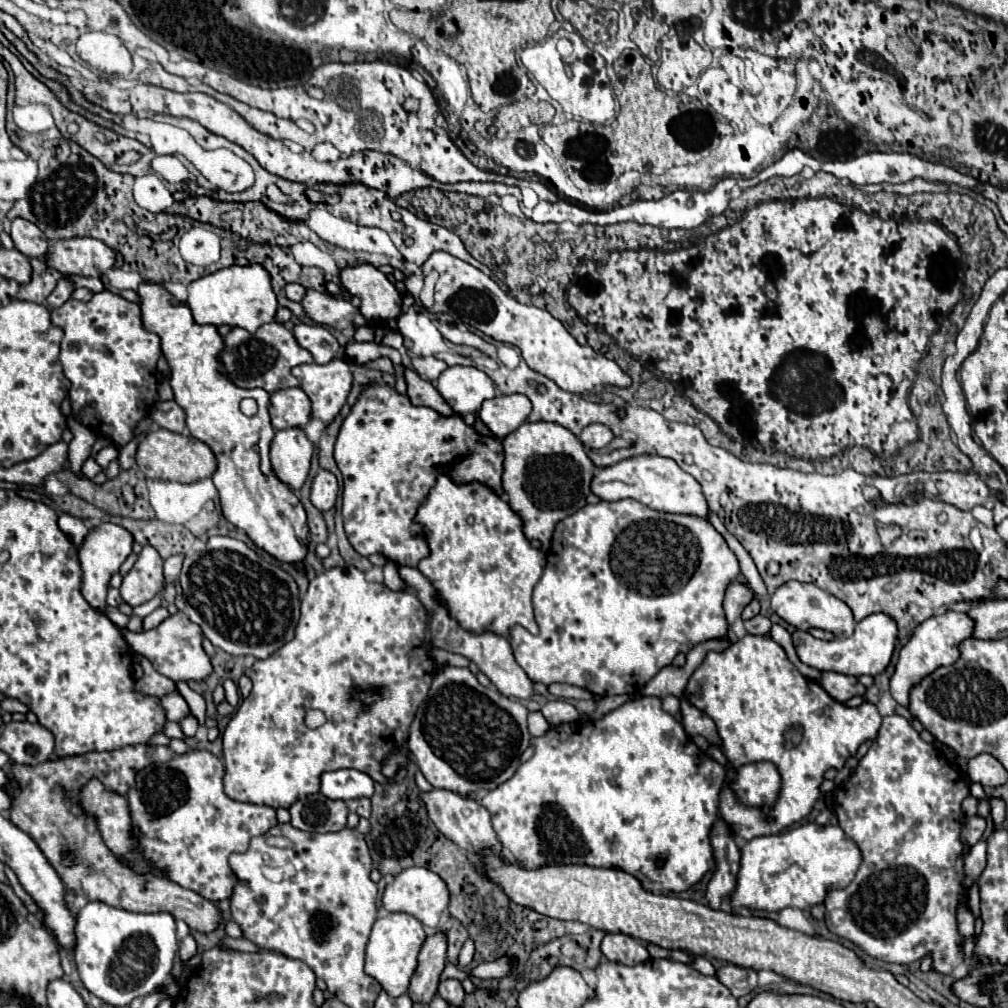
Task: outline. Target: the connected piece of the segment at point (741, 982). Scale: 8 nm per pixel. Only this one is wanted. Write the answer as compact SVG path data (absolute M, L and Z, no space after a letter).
M727 964L727 966L717 968L715 976L721 984L725 984L731 990L731 994L735 998L745 996L757 988L757 972L755 970L745 970L745 968Z

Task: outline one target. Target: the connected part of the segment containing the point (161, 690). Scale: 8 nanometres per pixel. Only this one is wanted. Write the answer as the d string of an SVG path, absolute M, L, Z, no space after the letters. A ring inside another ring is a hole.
M147 658L141 660L141 668L143 668L143 676L141 676L141 680L135 682L137 692L159 696L159 698L163 698L171 692L177 692L177 684L173 680L163 680L163 676L157 674L157 670L153 670L153 666Z

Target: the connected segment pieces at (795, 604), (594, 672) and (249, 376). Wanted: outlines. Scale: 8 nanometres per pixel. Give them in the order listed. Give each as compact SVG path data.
M791 580L791 582L785 582L783 586L779 586L777 592L771 596L771 608L779 618L783 618L787 624L791 624L799 630L821 628L821 630L833 632L835 636L851 636L853 628L855 628L853 612L849 610L849 606L845 606L845 602L841 602L833 594L817 588L815 584L807 584L807 582Z
M617 500L617 502L599 502L595 506L587 504L585 508L577 510L577 514L561 520L555 526L551 548L547 552L547 564L543 570L541 580L533 588L533 608L537 612L537 624L539 624L539 634L531 634L520 625L516 625L509 632L509 644L513 648L513 656L517 664L525 670L525 674L533 682L541 682L545 686L553 682L565 682L573 684L579 688L585 688L593 692L595 696L611 696L611 694L631 694L635 690L641 690L661 668L669 666L673 658L679 652L689 652L695 644L703 640L711 640L717 636L727 634L727 622L723 614L723 596L729 586L739 576L739 562L723 536L703 518L693 518L693 516L683 516L683 514L665 514L651 510L637 500Z
M279 322L259 326L257 332L253 334L243 328L233 328L225 336L225 350L221 354L223 370L237 386L263 388L267 392L299 386L299 380L291 374L291 366L309 364L309 362L313 362L313 356L305 348L301 348L293 338L293 334Z

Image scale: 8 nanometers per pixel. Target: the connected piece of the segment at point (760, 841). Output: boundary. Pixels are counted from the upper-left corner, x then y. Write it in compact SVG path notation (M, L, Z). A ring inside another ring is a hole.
M801 824L797 828L791 828L783 834L769 834L769 836L757 836L747 840L741 846L741 862L737 872L737 882L733 892L727 896L727 904L731 910L739 908L751 908L751 910L767 910L767 912L779 912L787 906L795 906L801 910L809 910L815 904L821 904L825 900L825 894L829 886L847 886L857 872L857 866L861 866L861 852L853 842L849 842L839 826L817 826L817 824Z

